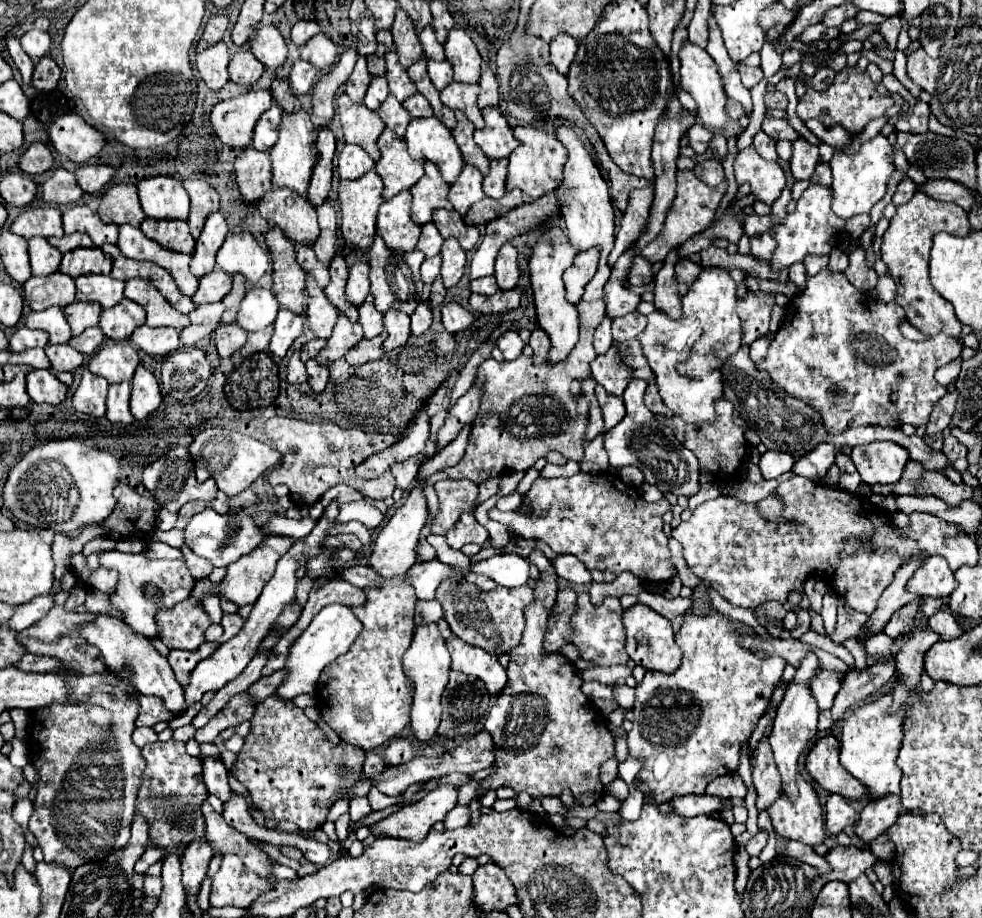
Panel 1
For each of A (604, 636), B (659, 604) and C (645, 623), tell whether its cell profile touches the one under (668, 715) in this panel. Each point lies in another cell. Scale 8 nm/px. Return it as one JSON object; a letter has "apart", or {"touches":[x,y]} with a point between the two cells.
{"A":"apart","B":{"touches":[696,612]},"C":{"touches":[680,659]}}

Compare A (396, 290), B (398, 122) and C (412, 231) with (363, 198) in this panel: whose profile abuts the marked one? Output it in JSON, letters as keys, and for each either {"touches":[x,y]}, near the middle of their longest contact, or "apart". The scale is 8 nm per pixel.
{"A":{"touches":[372,243]},"B":"apart","C":{"touches":[376,218]}}

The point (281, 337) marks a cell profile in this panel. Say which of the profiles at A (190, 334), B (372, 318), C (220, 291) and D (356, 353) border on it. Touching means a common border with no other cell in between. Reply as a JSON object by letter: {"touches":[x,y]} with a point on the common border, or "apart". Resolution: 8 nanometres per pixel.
{"A":"apart","B":"apart","C":"apart","D":"apart"}

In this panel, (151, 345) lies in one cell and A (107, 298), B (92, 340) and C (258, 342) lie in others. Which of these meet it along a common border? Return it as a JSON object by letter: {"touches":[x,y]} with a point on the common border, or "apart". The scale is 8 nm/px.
{"A":"apart","B":"apart","C":"apart"}

